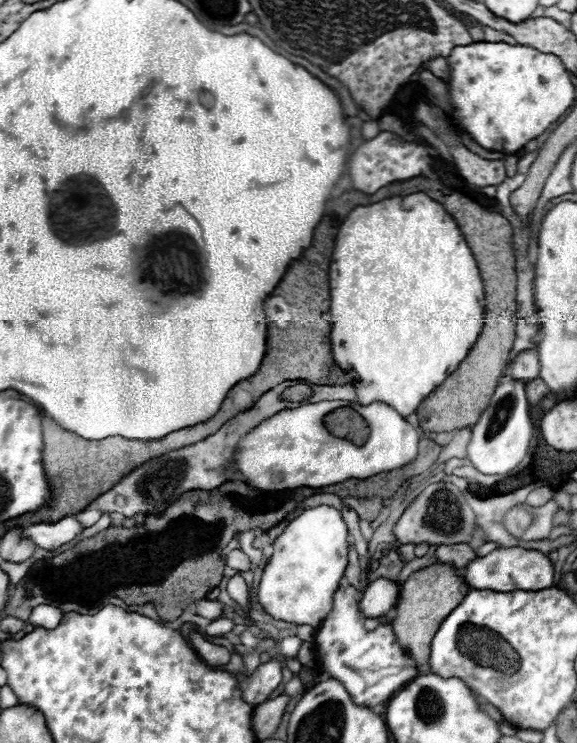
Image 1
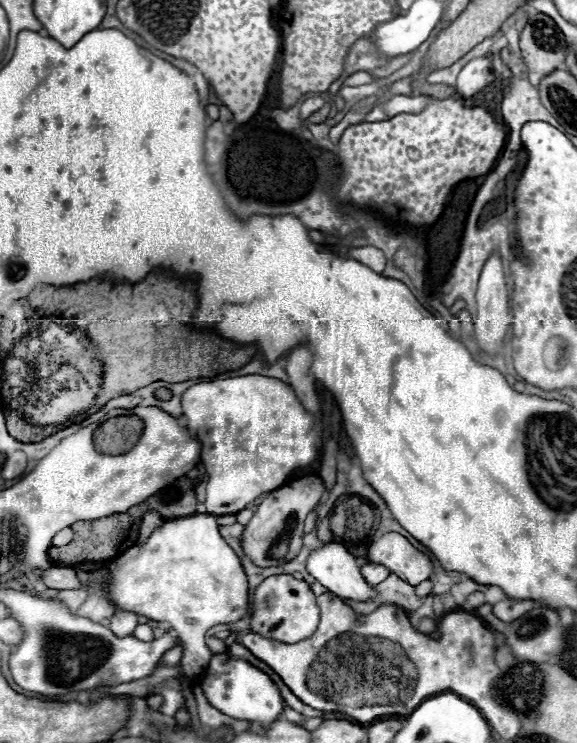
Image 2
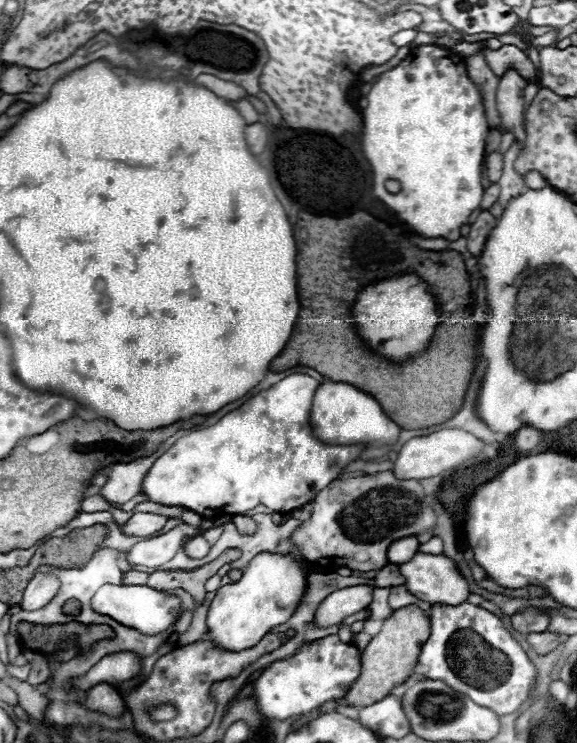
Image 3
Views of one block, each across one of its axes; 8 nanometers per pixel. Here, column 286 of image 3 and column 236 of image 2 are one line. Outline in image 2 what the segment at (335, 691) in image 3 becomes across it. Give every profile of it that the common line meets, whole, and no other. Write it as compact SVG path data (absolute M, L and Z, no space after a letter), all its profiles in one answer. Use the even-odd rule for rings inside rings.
M214 654L210 658L208 670L202 674L202 690L208 698L208 702L218 708L222 714L228 714L238 720L248 722L260 722L260 724L272 724L272 720L278 720L284 708L284 700L272 682L268 674L254 668L252 664L232 658L230 654Z

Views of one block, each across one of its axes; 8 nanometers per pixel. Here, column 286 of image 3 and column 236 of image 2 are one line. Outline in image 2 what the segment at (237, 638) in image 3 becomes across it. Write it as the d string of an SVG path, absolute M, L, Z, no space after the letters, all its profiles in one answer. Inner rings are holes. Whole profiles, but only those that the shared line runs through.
M188 514L172 520L164 520L142 544L136 544L104 564L108 572L106 578L106 598L116 606L116 610L134 612L156 622L168 622L178 634L180 646L190 654L202 654L202 640L208 628L216 624L230 624L244 618L248 610L248 580L244 576L240 558L224 542L218 532L216 514Z

